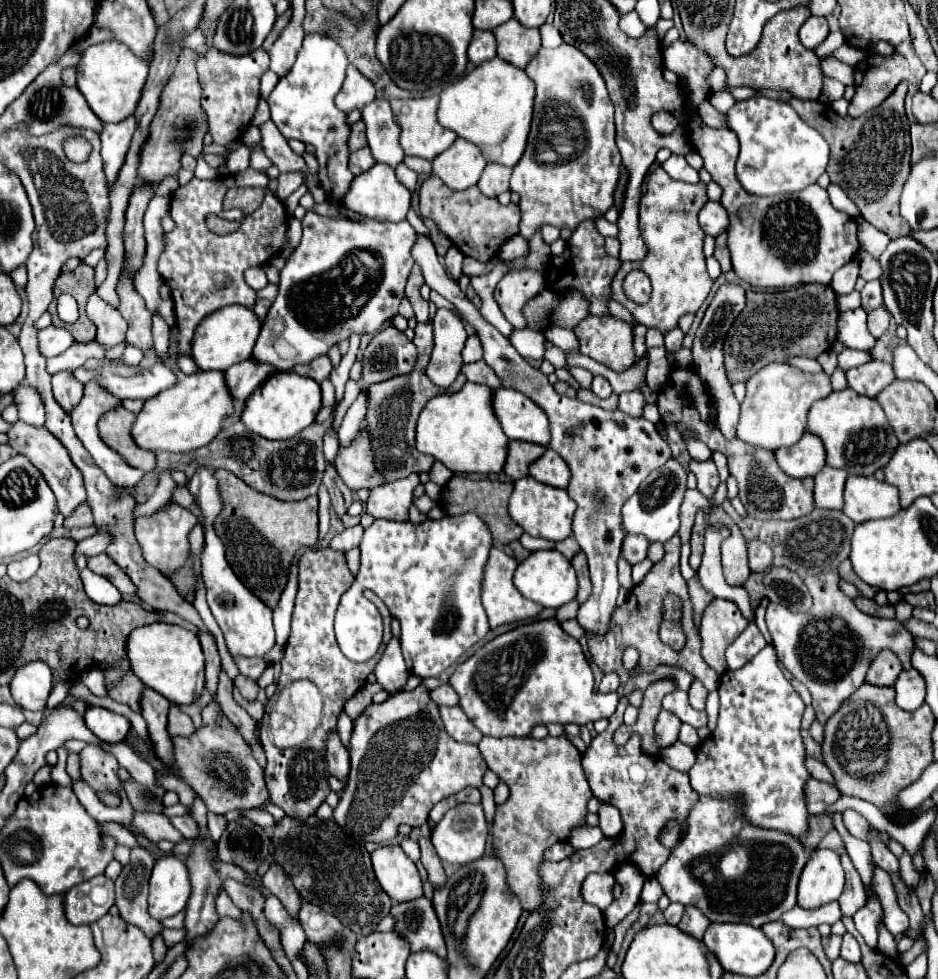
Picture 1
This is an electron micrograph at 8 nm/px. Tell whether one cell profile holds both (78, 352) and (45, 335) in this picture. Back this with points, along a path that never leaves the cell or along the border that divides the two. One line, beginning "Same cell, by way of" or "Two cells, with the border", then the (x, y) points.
Two cells, with the border (47, 359), (63, 354), (66, 350), (68, 350), (68, 348), (70, 348), (70, 346), (72, 346), (72, 344), (75, 341)

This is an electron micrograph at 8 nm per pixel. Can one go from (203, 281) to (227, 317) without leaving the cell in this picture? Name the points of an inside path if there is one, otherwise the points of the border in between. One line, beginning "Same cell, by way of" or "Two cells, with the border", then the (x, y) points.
Two cells, with the border (191, 355), (190, 344), (193, 340), (194, 330), (208, 314), (231, 305), (242, 305), (253, 309)

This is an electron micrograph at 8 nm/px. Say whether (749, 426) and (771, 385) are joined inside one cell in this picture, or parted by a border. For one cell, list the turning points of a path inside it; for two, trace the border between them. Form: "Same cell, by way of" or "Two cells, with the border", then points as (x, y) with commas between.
Same cell, by way of (769, 411)

